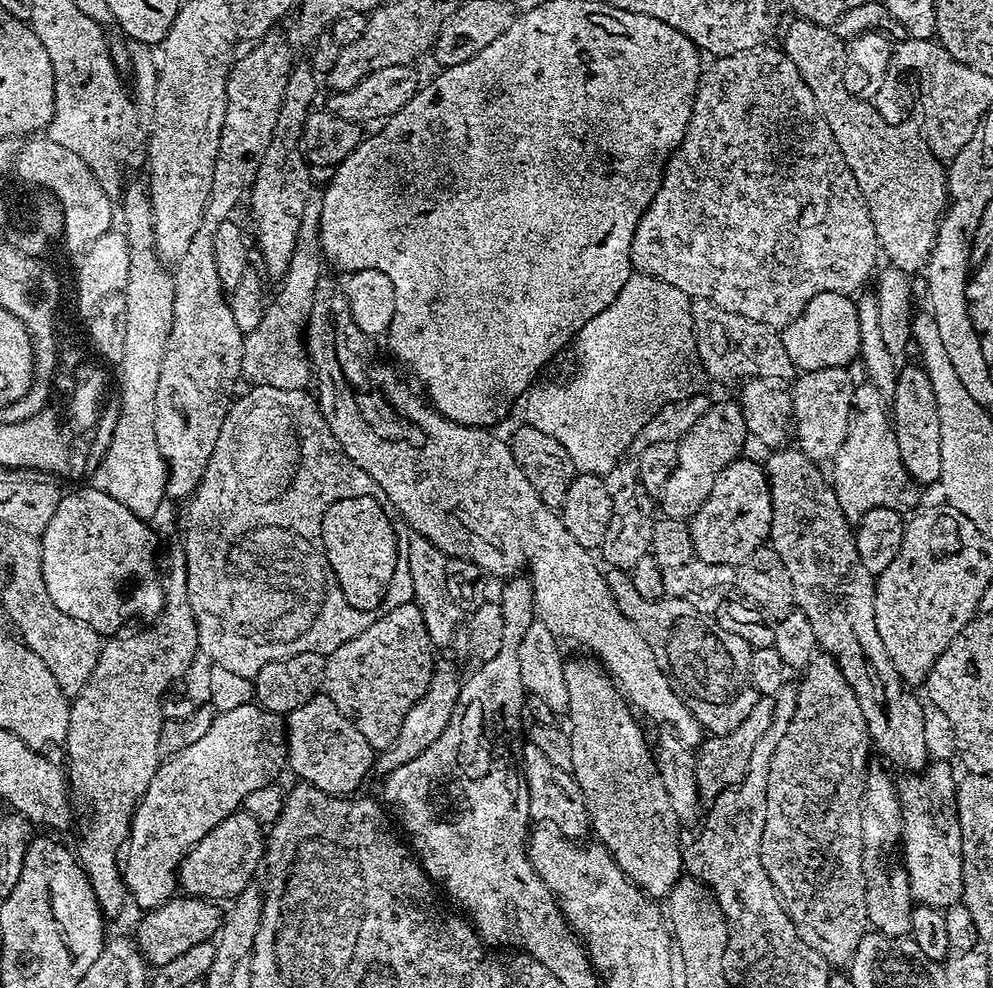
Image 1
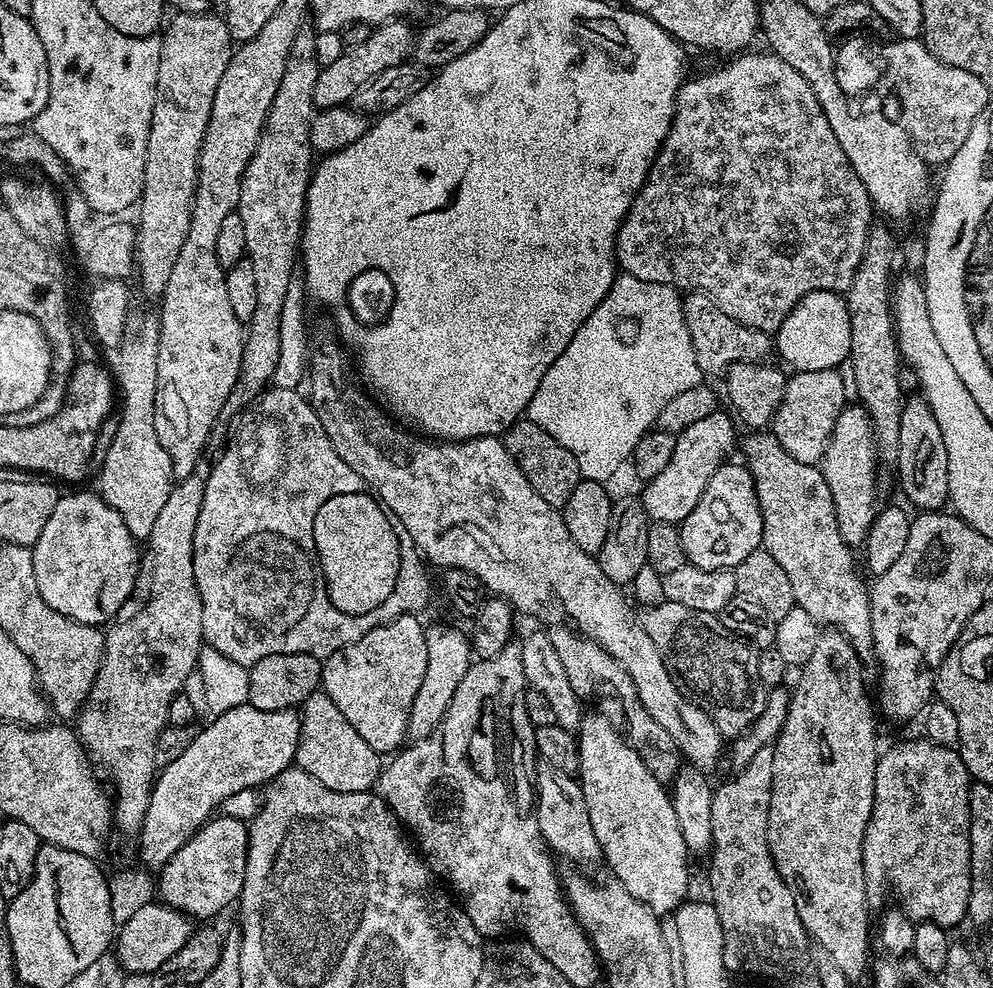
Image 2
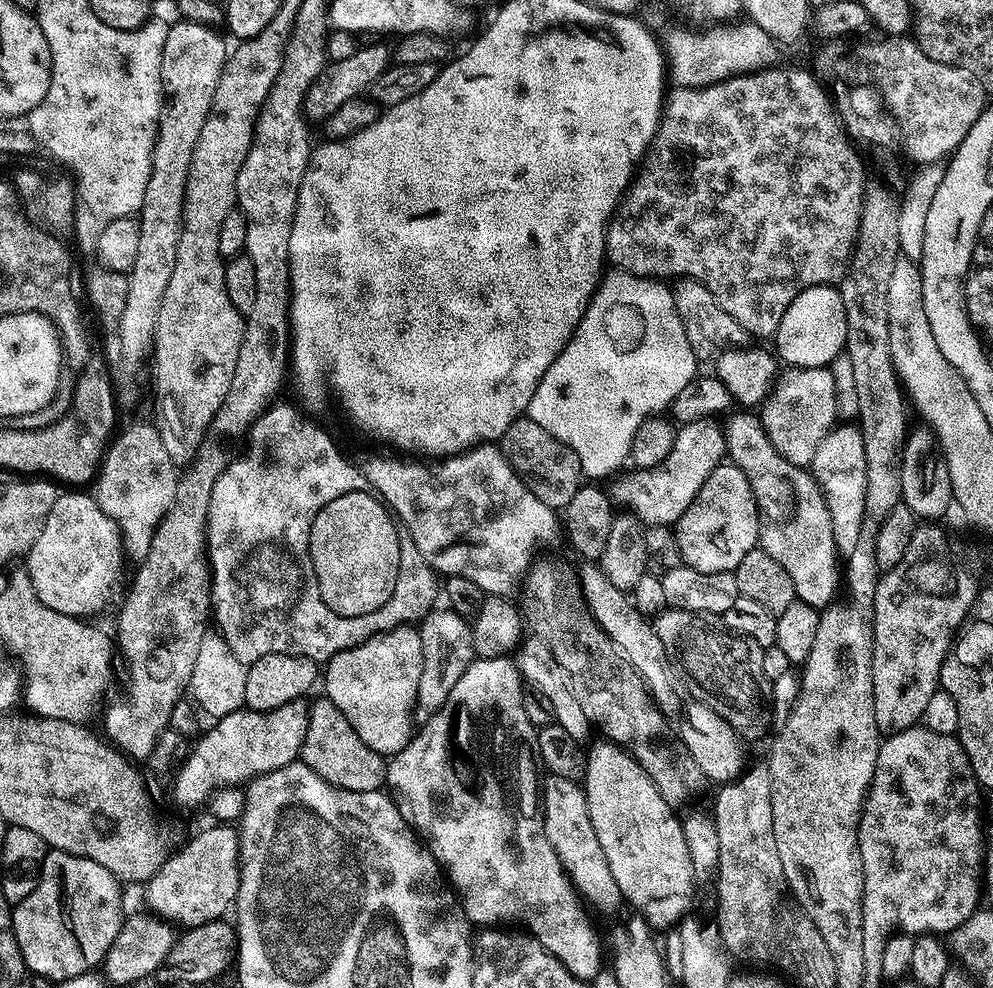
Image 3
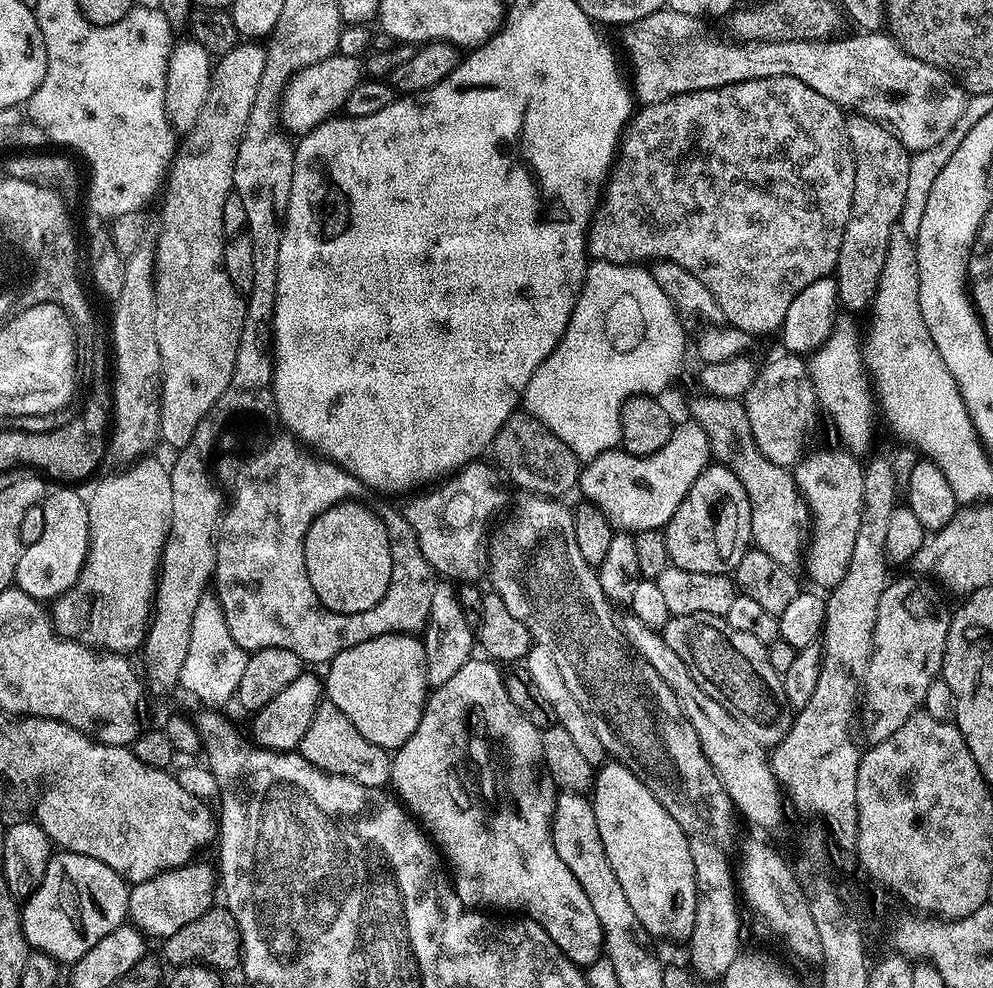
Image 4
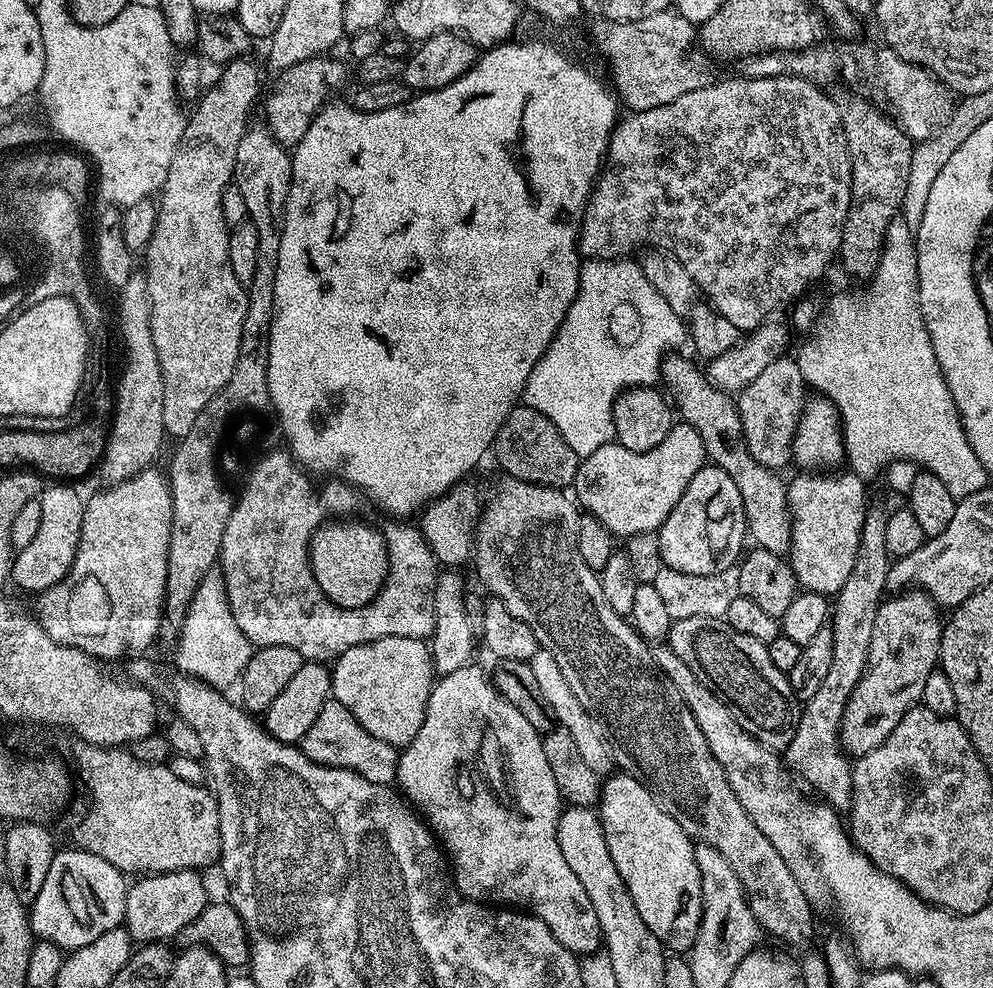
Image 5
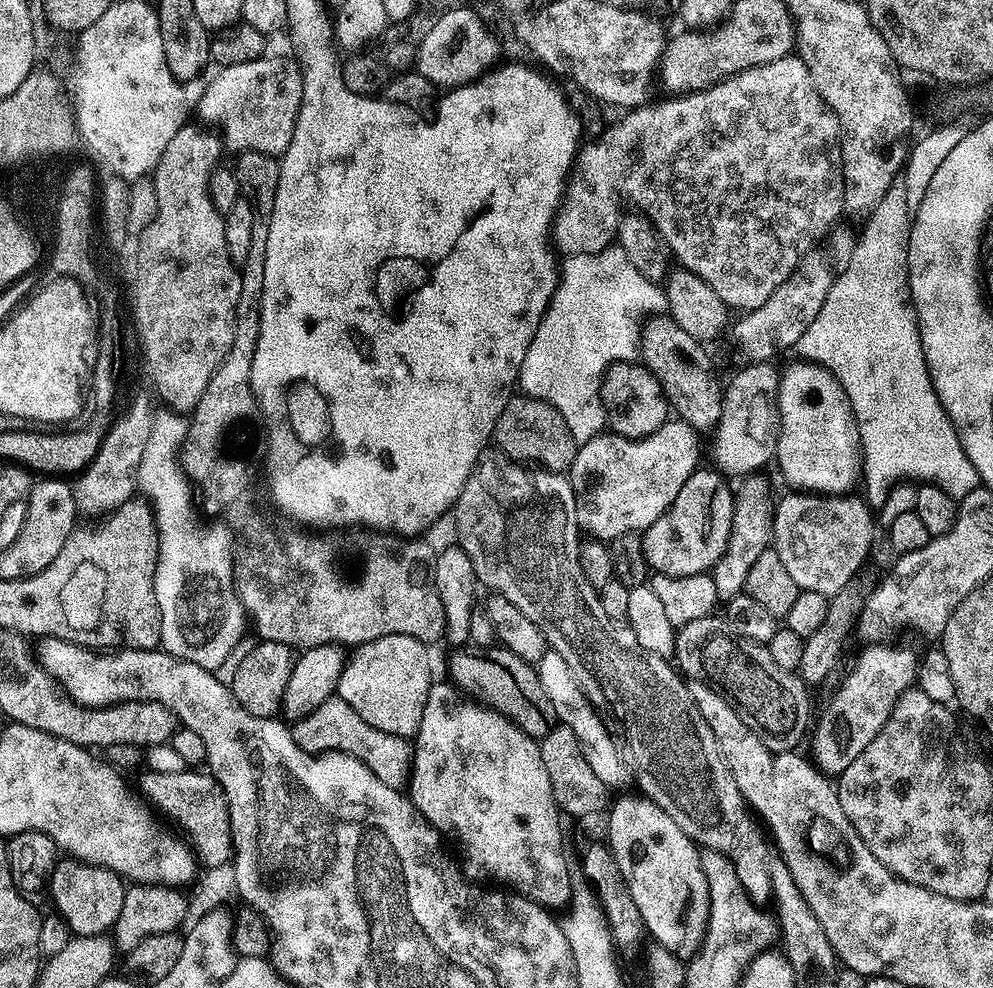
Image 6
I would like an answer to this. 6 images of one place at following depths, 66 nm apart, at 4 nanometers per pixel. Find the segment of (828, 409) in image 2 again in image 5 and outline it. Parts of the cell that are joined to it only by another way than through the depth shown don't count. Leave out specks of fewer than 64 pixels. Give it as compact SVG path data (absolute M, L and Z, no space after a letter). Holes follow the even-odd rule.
M781 358L770 362L754 382L750 382L735 397L740 420L744 423L744 441L750 454L762 466L781 470L792 460L792 439L800 421L806 399L806 385L802 370L795 359Z

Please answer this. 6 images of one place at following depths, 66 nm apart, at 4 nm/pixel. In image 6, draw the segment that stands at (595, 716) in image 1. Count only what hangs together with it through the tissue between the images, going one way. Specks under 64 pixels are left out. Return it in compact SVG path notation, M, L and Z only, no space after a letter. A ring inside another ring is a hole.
M643 794L620 796L617 800L615 797L607 809L607 816L607 846L614 862L618 862L618 870L622 870L622 878L630 890L630 898L634 898L634 906L638 906L638 914L642 914L647 935L651 939L653 936L659 947L672 952L679 960L687 961L695 956L704 941L710 914L710 890L706 886L706 874L702 874L701 849L685 834L682 826L666 814L666 810Z

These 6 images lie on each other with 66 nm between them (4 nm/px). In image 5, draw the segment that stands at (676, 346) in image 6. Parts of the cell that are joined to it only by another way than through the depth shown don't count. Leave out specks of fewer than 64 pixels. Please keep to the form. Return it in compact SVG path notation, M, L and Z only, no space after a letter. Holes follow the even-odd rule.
M676 354L665 355L660 374L662 384L665 384L663 387L679 419L698 430L704 443L705 457L717 468L726 470L730 478L734 478L734 486L738 486L738 494L742 494L744 517L748 523L747 535L756 539L755 547L787 553L792 545L792 513L788 510L788 489L785 481L780 481L776 477L779 475L773 469L762 466L750 454L748 444L744 441L744 423L740 420L735 399L712 385L701 365L699 368L684 356L672 355Z

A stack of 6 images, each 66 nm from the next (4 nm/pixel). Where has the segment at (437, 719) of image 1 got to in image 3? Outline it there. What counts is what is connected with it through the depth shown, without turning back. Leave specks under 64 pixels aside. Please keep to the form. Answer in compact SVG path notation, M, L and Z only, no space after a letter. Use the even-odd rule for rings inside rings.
M447 606L433 607L432 611L419 621L418 631L422 638L422 675L418 678L415 715L420 718L433 716L450 698L450 690L466 674L476 651L472 645L472 625Z

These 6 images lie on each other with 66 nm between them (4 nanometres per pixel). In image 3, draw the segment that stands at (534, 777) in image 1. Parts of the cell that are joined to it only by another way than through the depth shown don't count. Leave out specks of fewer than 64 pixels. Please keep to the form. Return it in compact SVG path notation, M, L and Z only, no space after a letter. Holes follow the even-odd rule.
M549 775L542 784L542 807L546 838L550 846L554 846L554 854L558 854L558 862L562 862L564 872L577 892L593 909L596 907L600 912L618 911L622 905L618 882L614 882L610 862L606 862L606 854L598 843L598 834L594 834L594 822L590 822L583 787L565 776Z

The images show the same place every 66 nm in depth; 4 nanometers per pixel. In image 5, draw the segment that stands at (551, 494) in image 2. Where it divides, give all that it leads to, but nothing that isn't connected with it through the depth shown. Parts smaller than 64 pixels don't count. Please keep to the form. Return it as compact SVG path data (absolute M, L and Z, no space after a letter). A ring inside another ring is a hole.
M527 406L512 409L506 422L498 430L492 442L491 451L496 452L496 460L505 468L507 475L514 480L541 484L547 488L567 489L575 481L576 472L580 468L581 457L566 446L566 438L558 434L554 422L546 418L538 410Z

